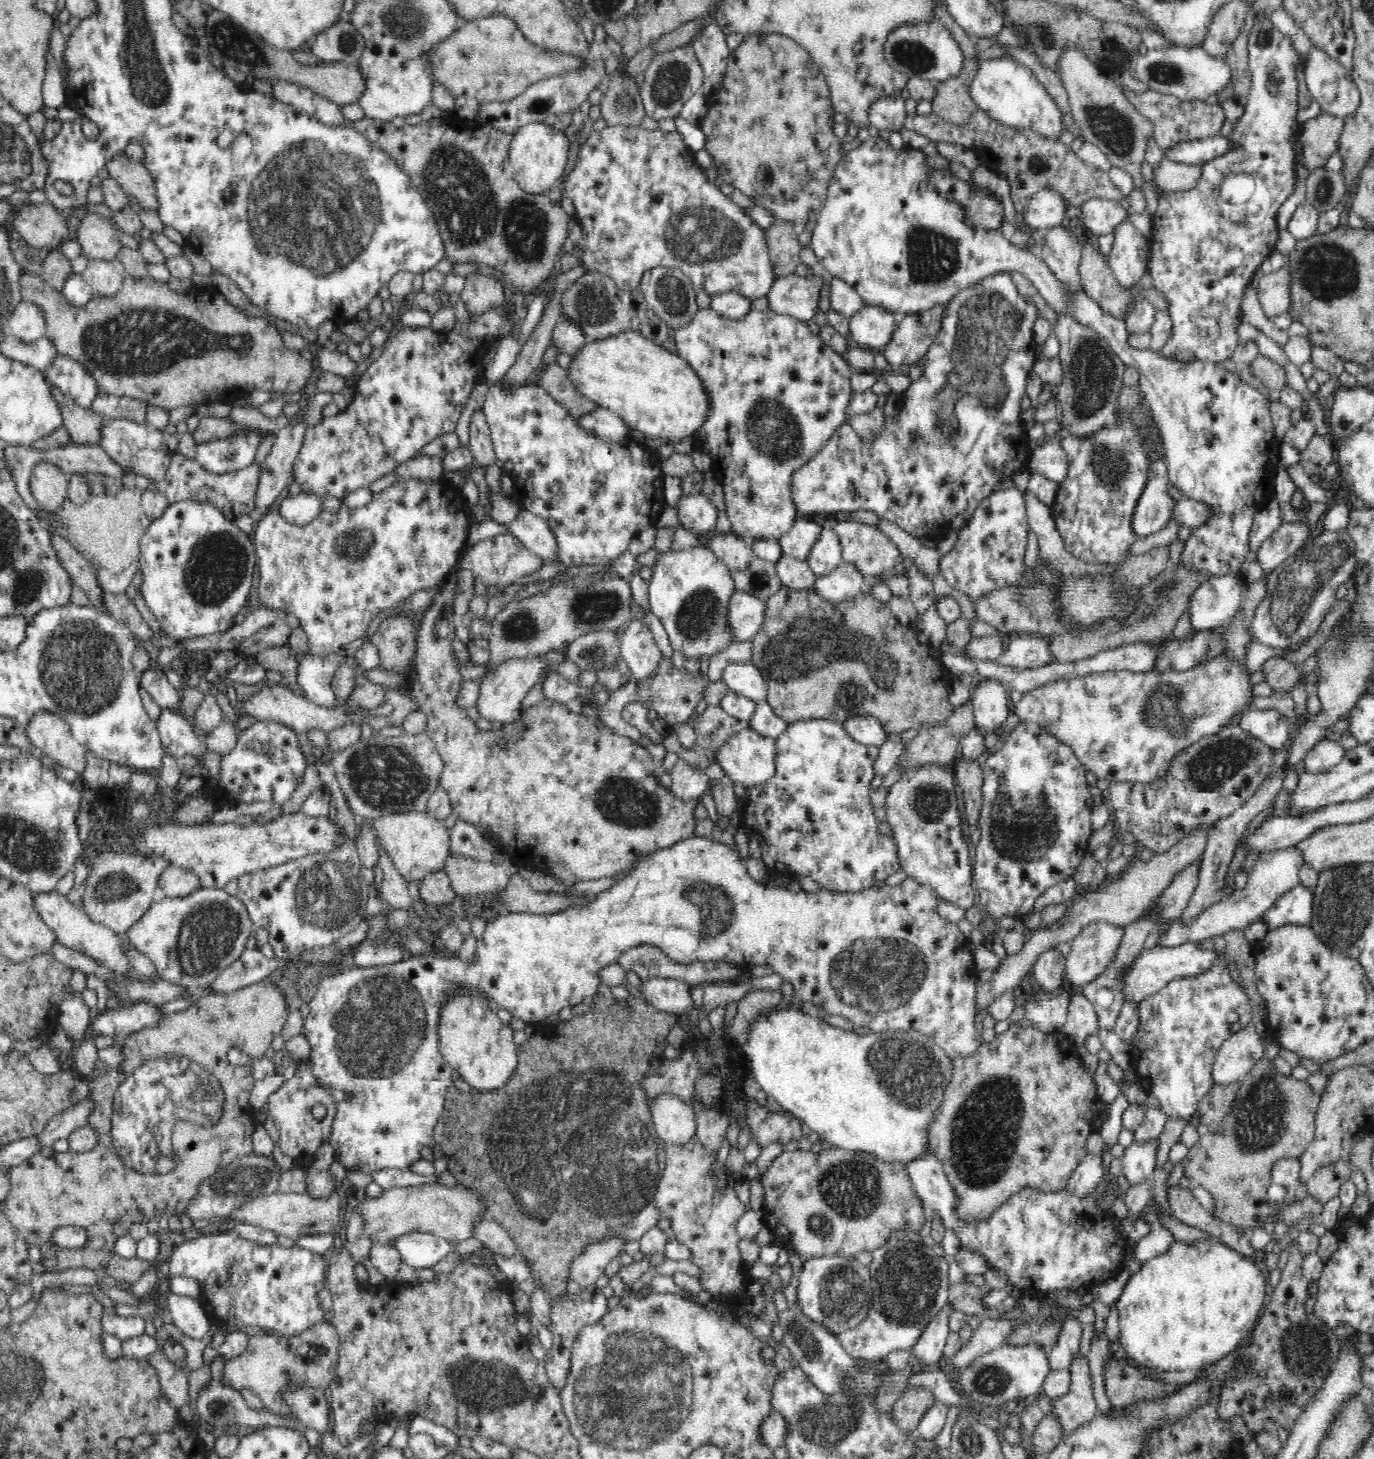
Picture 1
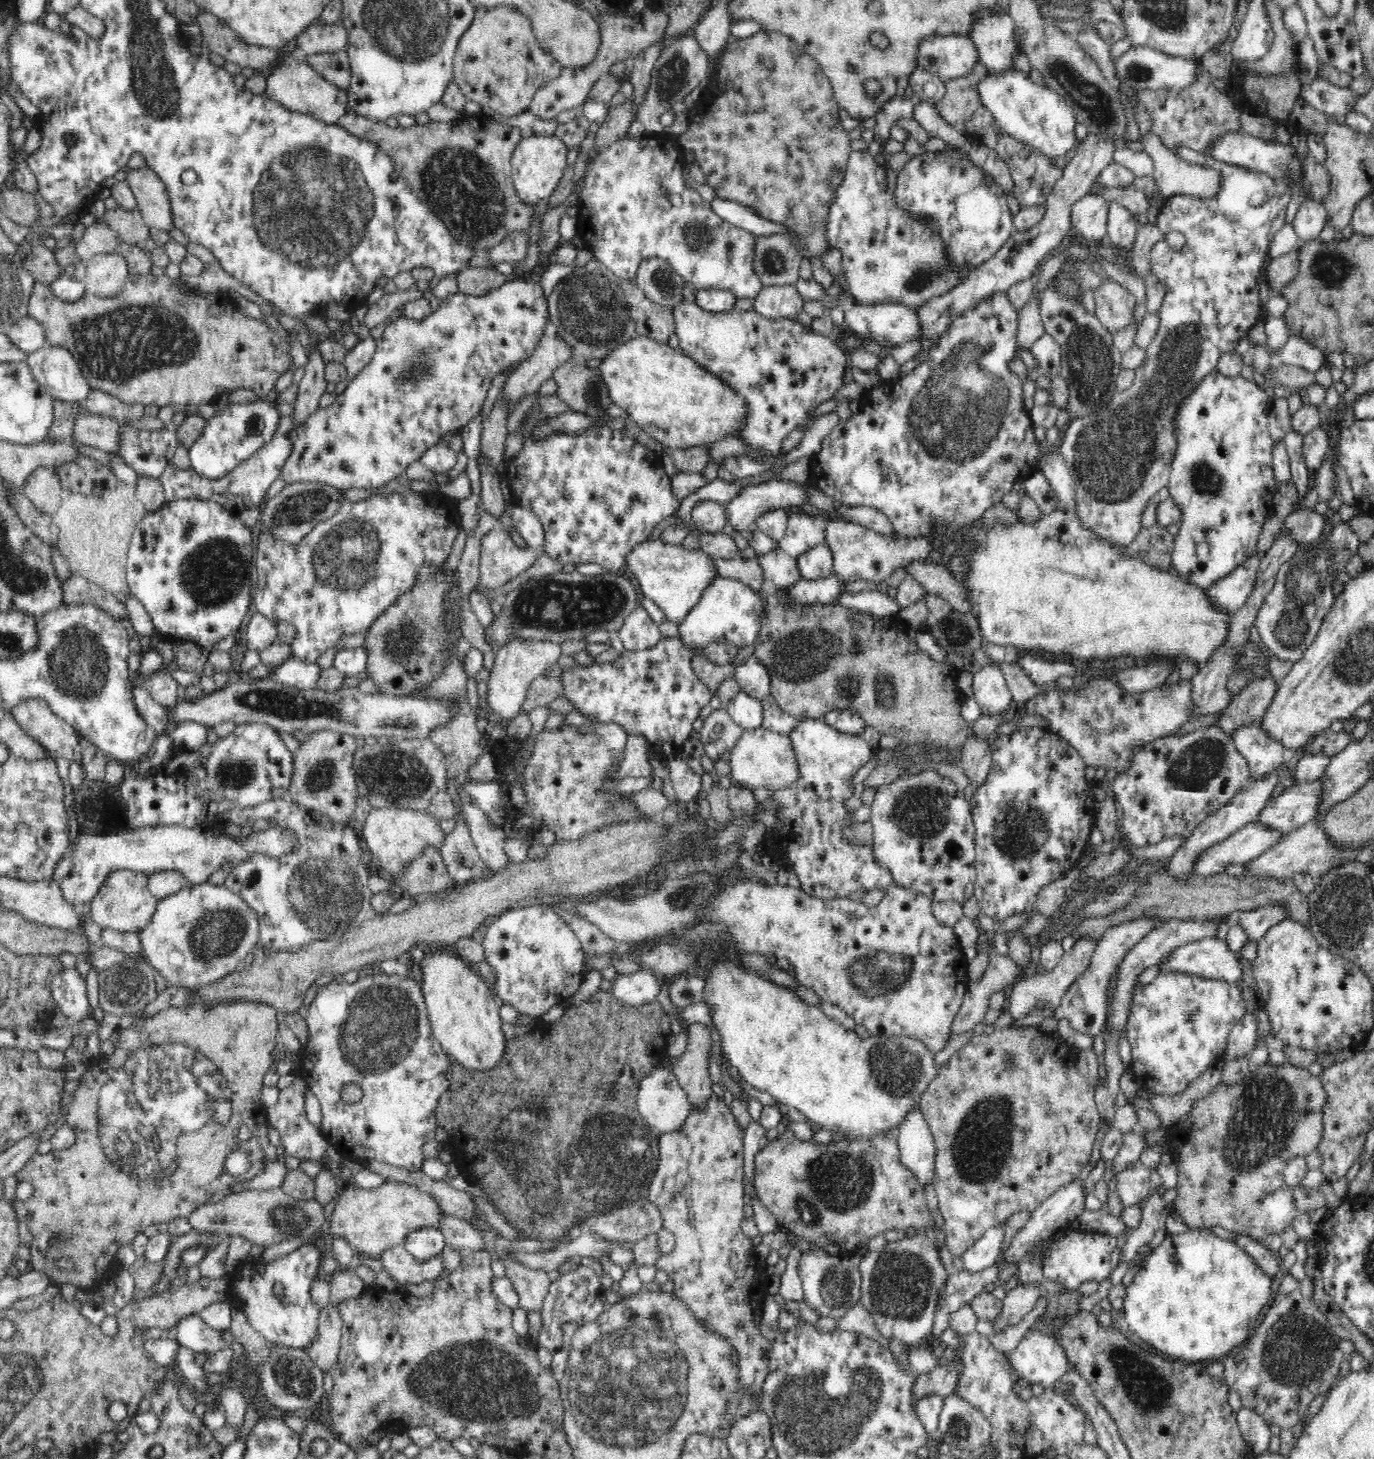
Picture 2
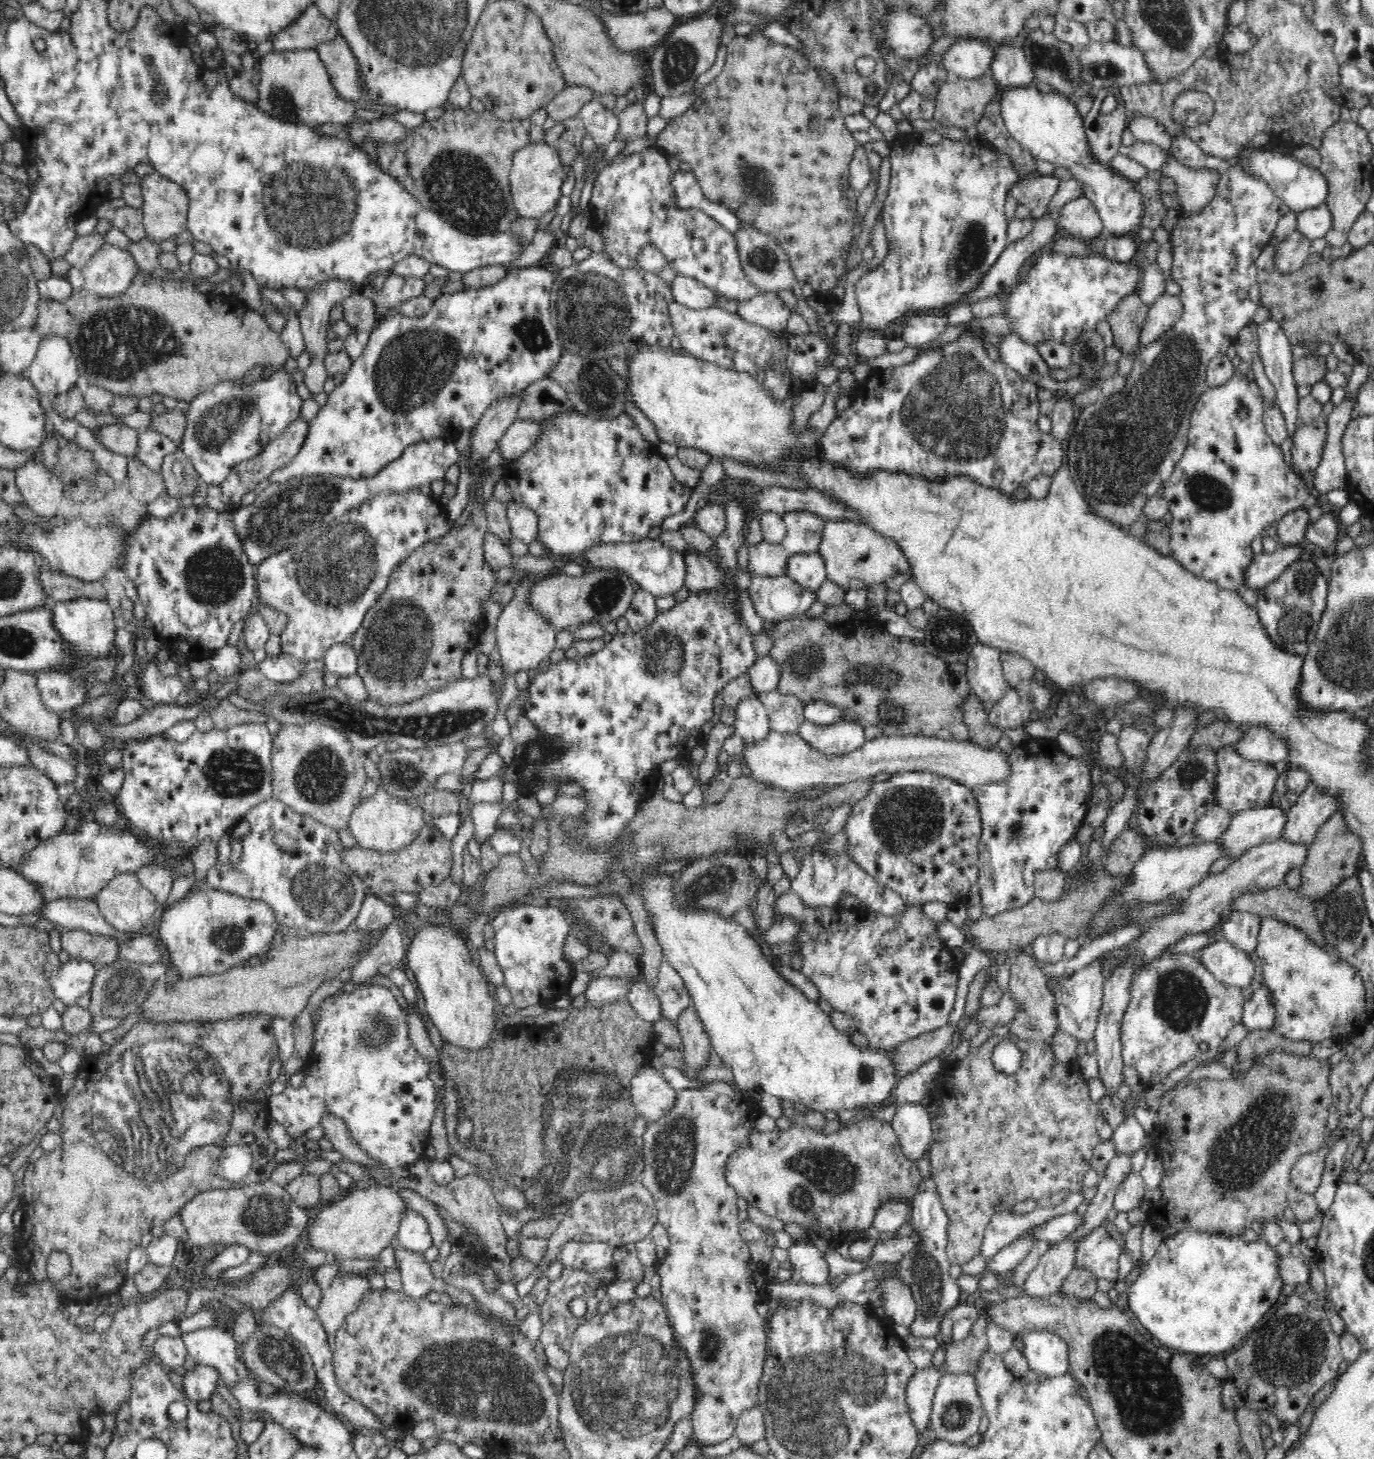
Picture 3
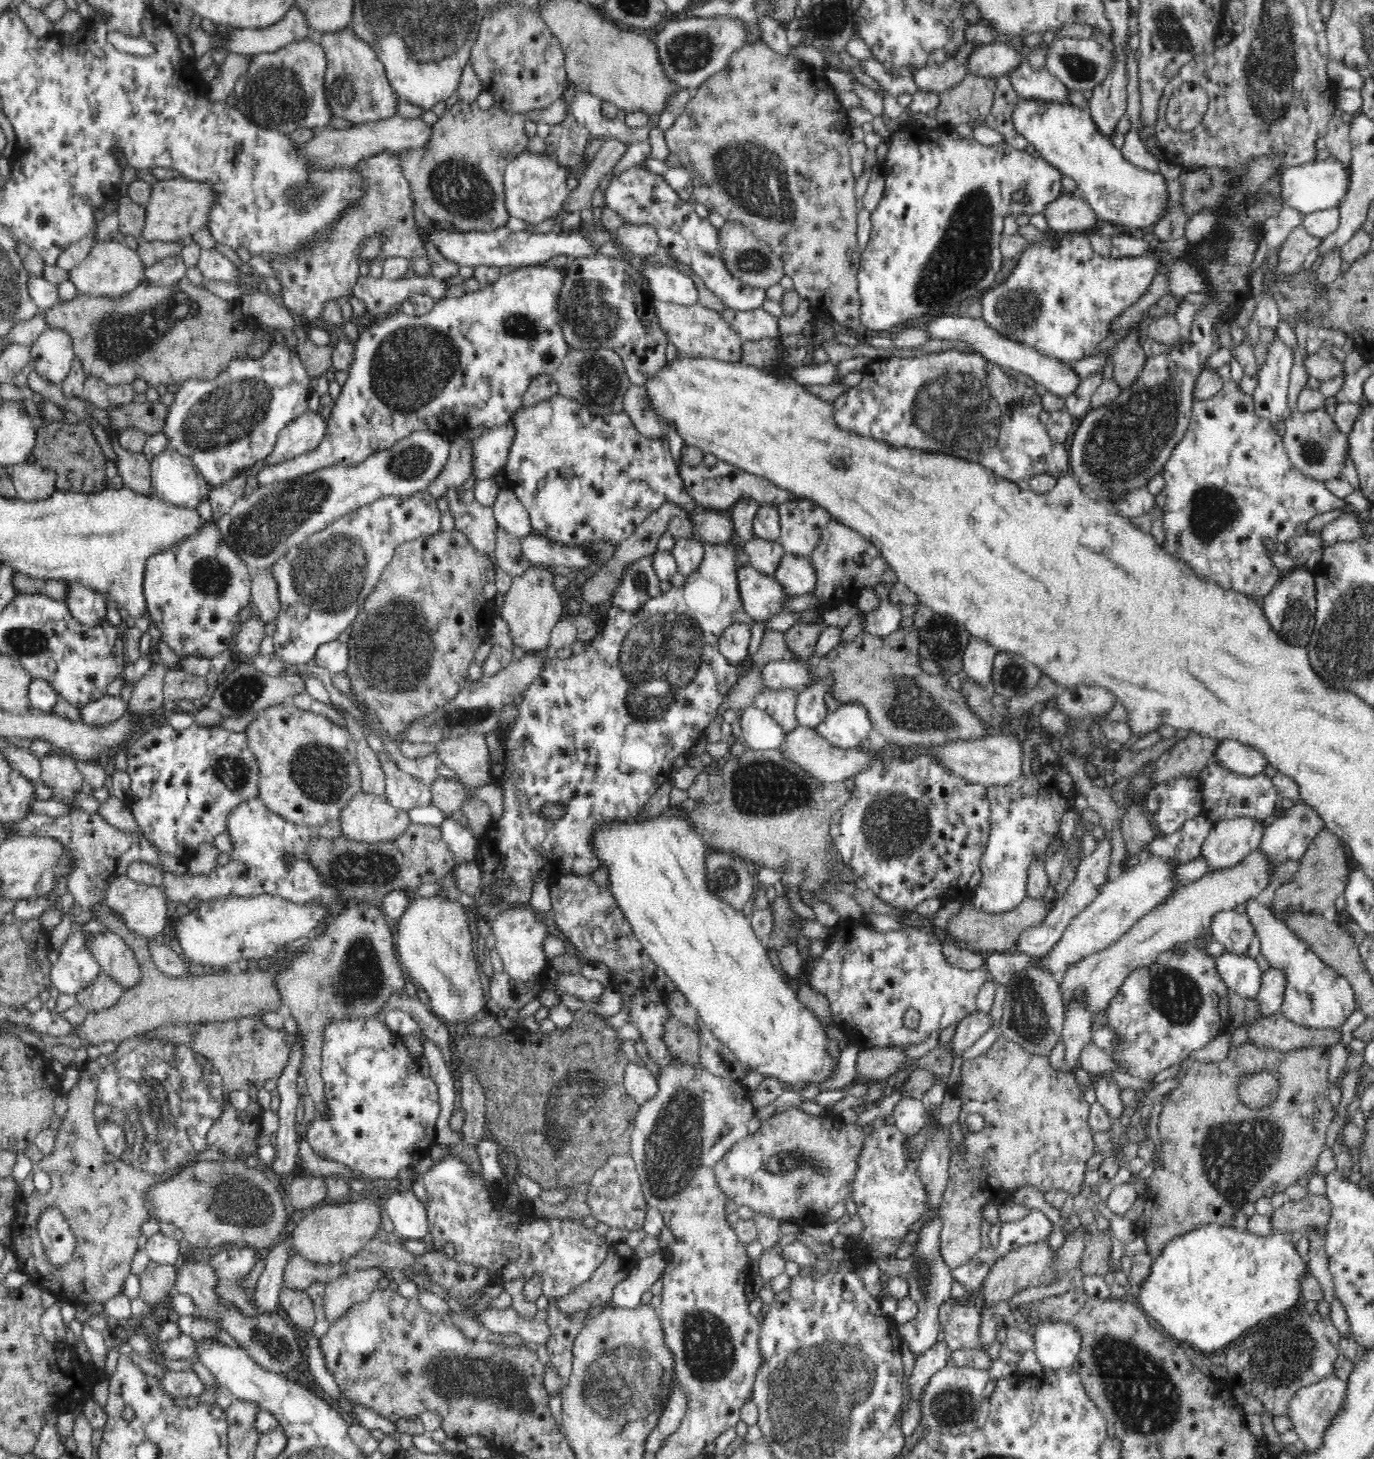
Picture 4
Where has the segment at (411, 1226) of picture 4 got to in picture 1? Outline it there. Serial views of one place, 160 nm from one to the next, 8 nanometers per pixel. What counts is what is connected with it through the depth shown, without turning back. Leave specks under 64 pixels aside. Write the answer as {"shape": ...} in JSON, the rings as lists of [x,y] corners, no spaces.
{"shape":[[[426,1233],[400,1235],[391,1245],[398,1249],[401,1261],[423,1271],[432,1269],[452,1247],[444,1238]]]}

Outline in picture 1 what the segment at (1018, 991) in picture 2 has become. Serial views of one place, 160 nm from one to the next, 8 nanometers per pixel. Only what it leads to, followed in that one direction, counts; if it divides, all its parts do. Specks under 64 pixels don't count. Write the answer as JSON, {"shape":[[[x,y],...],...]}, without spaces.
{"shape":[[[1094,920],[1087,924],[1080,934],[1072,940],[1071,948],[1065,959],[1065,976],[1064,981],[1067,988],[1080,988],[1083,984],[1088,984],[1094,980],[1101,972],[1104,972],[1110,962],[1115,958],[1117,948],[1121,943],[1122,937],[1125,933],[1125,926],[1119,924],[1110,924],[1103,920]]]}

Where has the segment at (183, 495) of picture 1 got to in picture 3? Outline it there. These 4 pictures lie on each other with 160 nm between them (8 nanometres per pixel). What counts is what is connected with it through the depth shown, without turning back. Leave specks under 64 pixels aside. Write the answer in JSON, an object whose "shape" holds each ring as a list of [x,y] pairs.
{"shape":[[[304,419],[293,420],[283,432],[278,435],[278,438],[271,440],[266,446],[252,459],[239,462],[233,466],[233,470],[227,476],[224,482],[217,485],[208,484],[200,480],[196,484],[196,490],[190,492],[190,494],[184,494],[184,496],[178,496],[176,500],[181,507],[194,506],[210,506],[218,510],[218,512],[234,512],[240,508],[240,500],[244,494],[252,492],[262,480],[270,478],[271,473],[276,472],[279,468],[282,468],[286,463],[290,462],[292,458],[298,454],[300,448],[302,448],[302,442],[306,440],[306,432],[308,432],[309,424]]]}

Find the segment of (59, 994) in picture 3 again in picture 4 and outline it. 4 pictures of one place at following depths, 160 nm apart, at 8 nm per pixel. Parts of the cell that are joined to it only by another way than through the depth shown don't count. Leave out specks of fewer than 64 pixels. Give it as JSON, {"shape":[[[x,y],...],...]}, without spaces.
{"shape":[[[74,932],[60,951],[58,961],[51,965],[51,982],[62,994],[77,995],[102,972],[84,945],[87,939],[84,932]]]}

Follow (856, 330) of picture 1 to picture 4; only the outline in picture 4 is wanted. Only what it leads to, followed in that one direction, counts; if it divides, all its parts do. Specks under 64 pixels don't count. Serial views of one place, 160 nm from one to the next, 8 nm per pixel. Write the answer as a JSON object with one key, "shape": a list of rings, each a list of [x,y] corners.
{"shape":[[[940,315],[932,321],[922,324],[922,329],[927,333],[930,339],[941,340],[962,340],[972,344],[977,353],[986,357],[991,363],[996,363],[1004,369],[1010,369],[1015,373],[1026,375],[1036,381],[1038,385],[1046,388],[1047,392],[1053,393],[1061,397],[1067,397],[1072,394],[1079,384],[1079,375],[1070,368],[1070,365],[1058,360],[1052,356],[1043,355],[1035,347],[1031,347],[1028,343],[1020,343],[1019,341],[1008,339],[1004,335],[1000,335],[982,318],[972,319],[967,316],[955,317],[951,315]]]}

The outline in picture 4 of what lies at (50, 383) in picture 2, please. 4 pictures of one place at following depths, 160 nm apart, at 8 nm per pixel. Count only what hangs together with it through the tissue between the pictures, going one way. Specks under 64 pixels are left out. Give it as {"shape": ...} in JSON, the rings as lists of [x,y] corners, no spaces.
{"shape":[[[47,328],[30,347],[32,368],[41,378],[57,386],[68,378],[75,354],[66,331]]]}

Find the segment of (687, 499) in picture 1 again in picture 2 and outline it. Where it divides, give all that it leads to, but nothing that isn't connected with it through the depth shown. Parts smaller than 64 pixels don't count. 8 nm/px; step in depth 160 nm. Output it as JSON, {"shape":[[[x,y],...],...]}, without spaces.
{"shape":[[[701,500],[696,502],[692,510],[691,532],[720,533],[725,530],[727,516],[725,507],[718,501]]]}

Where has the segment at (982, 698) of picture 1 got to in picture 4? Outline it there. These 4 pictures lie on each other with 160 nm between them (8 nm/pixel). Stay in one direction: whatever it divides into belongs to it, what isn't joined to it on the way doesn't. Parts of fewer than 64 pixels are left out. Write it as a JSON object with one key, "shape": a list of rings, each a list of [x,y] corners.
{"shape":[[[970,637],[963,653],[963,670],[980,687],[992,690],[994,657],[999,651],[990,643]]]}

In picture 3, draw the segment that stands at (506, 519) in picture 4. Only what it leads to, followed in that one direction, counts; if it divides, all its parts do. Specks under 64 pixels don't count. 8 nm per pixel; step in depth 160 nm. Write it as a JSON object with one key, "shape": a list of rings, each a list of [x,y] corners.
{"shape":[[[512,500],[507,504],[507,520],[509,521],[511,534],[520,538],[527,545],[536,542],[538,538],[538,516],[526,505]]]}

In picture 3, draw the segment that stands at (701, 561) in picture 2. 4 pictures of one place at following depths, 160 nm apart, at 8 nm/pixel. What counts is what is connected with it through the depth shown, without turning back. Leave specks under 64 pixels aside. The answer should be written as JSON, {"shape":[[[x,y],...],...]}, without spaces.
{"shape":[[[647,537],[631,543],[614,543],[592,547],[577,559],[586,560],[594,566],[616,569],[628,575],[637,588],[644,589],[654,598],[673,597],[685,585],[687,566],[684,553],[665,545],[659,538]]]}

